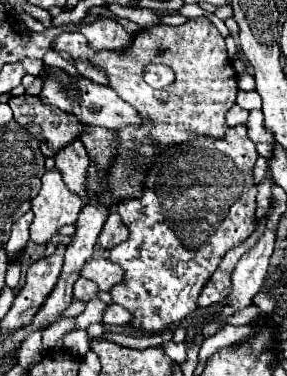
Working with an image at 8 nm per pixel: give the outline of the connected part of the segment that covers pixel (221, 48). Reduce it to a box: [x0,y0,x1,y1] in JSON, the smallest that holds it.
[54,17,238,201]

